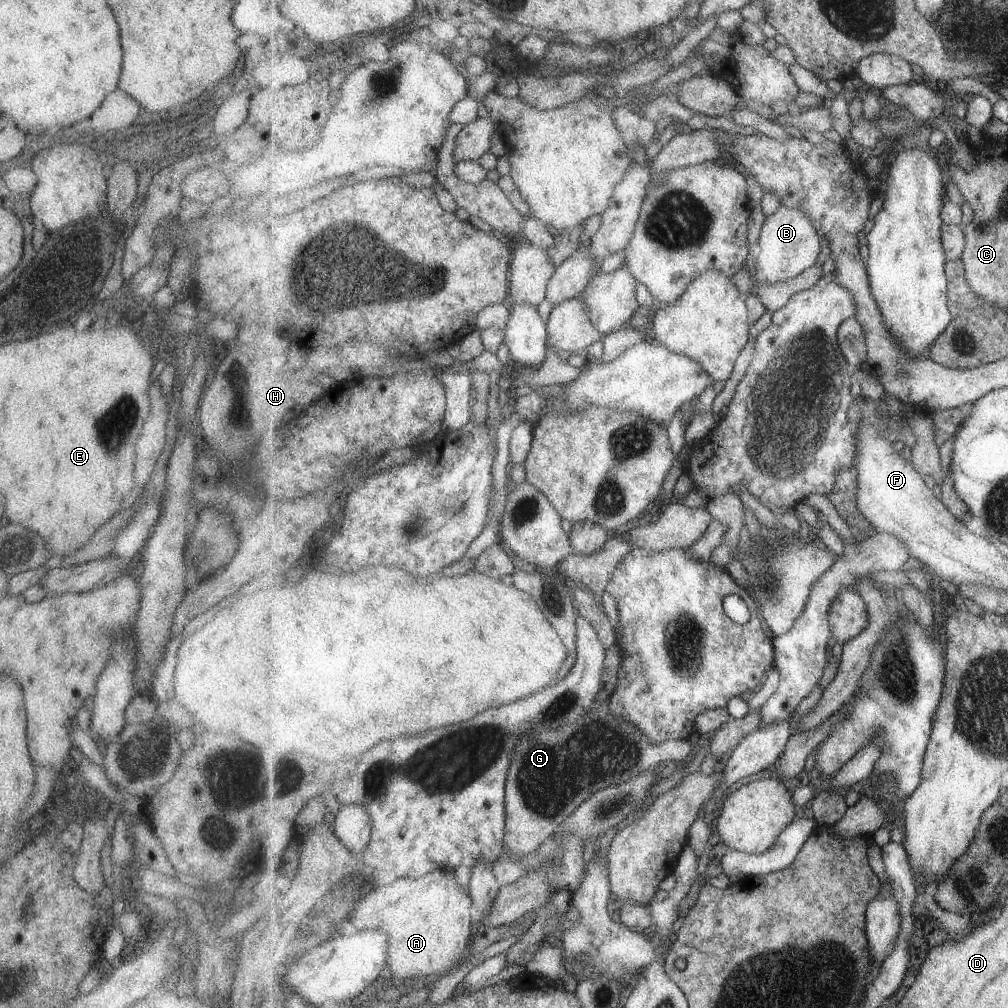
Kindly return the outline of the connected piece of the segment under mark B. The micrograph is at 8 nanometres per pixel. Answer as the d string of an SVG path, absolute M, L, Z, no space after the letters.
M781 205L781 208L774 215L766 218L765 224L761 231L758 249L755 251L757 256L756 262L756 282L775 284L776 282L786 281L801 274L807 268L812 267L819 254L821 254L822 236L818 233L813 221L802 210L792 209L788 206Z

